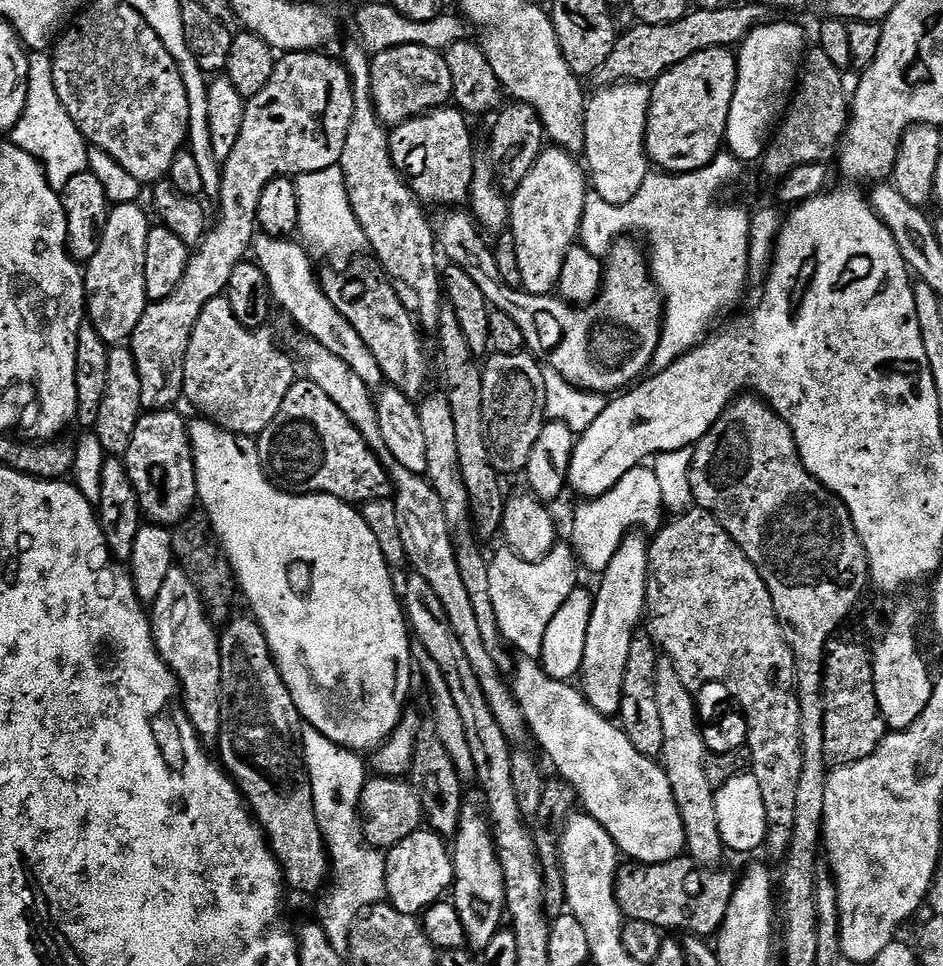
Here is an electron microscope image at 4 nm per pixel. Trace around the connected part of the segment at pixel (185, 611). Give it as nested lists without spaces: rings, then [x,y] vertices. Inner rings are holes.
[[[174,566],[169,570],[157,600],[150,605],[150,619],[158,654],[176,675],[181,701],[197,736],[204,742],[219,741],[222,686],[220,638],[212,621],[204,613],[204,603],[194,582],[190,582],[180,567]]]

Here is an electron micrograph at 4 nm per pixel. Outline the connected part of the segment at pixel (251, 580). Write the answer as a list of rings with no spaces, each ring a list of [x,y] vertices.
[[[193,419],[188,426],[188,437],[192,443],[192,457],[196,463],[196,494],[198,504],[207,512],[212,529],[224,547],[225,554],[236,571],[236,583],[239,591],[248,599],[251,615],[262,626],[266,634],[266,642],[270,646],[272,656],[276,659],[278,670],[294,698],[294,706],[298,706],[301,721],[307,727],[318,730],[343,748],[350,748],[357,754],[368,754],[380,747],[388,735],[400,724],[400,717],[406,710],[404,703],[408,700],[408,691],[412,688],[412,672],[414,676],[413,641],[410,639],[408,621],[404,615],[404,605],[398,595],[398,588],[392,585],[393,569],[389,568],[386,558],[382,558],[382,550],[378,550],[378,542],[371,532],[370,526],[362,519],[359,511],[347,500],[339,500],[333,496],[319,494],[293,494],[276,487],[260,465],[260,455],[256,449],[256,440],[251,436],[239,436],[227,432],[210,420]]]

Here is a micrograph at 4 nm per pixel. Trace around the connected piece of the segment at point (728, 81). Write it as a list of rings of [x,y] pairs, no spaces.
[[[711,48],[702,50],[686,62],[678,62],[666,74],[654,81],[651,85],[652,101],[648,107],[648,121],[644,145],[648,151],[648,159],[659,171],[679,174],[702,170],[715,157],[721,155],[722,141],[728,131],[730,118],[730,102],[734,98],[738,66],[737,53],[732,48]]]

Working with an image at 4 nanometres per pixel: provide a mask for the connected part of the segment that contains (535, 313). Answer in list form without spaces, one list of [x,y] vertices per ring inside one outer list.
[[[448,210],[443,214],[445,215],[444,221],[441,222],[440,228],[438,224],[438,248],[442,253],[443,259],[445,256],[445,261],[447,261],[448,264],[456,264],[462,270],[466,270],[466,275],[478,285],[478,290],[482,290],[482,294],[488,299],[489,305],[491,305],[495,311],[505,312],[506,314],[510,314],[510,318],[514,318],[515,324],[522,329],[525,349],[527,349],[531,355],[535,356],[536,359],[540,361],[541,365],[556,371],[562,379],[578,389],[603,394],[616,394],[621,390],[627,389],[629,386],[635,385],[637,381],[645,375],[643,372],[646,370],[649,371],[649,369],[652,368],[652,359],[658,350],[658,342],[662,334],[662,326],[664,325],[664,297],[661,296],[659,286],[657,286],[655,280],[652,279],[649,257],[646,255],[645,249],[641,247],[641,245],[640,249],[639,246],[632,241],[635,239],[621,238],[612,245],[612,251],[608,253],[606,263],[604,264],[604,285],[601,286],[600,293],[597,294],[595,300],[581,310],[579,307],[570,305],[565,302],[565,300],[561,300],[559,295],[556,294],[550,296],[531,296],[529,292],[525,292],[521,289],[512,289],[502,280],[502,276],[498,272],[498,262],[495,261],[493,245],[489,242],[487,244],[487,242],[484,241],[484,239],[486,239],[485,233],[482,231],[480,225],[476,223],[471,211]]]

